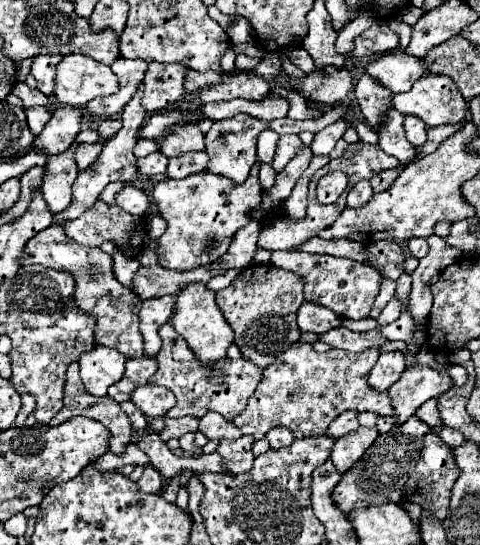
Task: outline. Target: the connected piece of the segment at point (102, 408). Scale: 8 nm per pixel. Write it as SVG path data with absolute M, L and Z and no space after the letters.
M74 362L68 368L68 378L66 378L66 388L64 388L64 406L48 422L48 426L58 426L78 414L94 418L110 430L108 448L114 454L120 454L130 444L132 428L128 422L128 416L120 410L118 402L114 402L110 396L98 398L98 396L92 396L90 392L86 392L86 388L80 380L80 374L78 374L78 364Z

